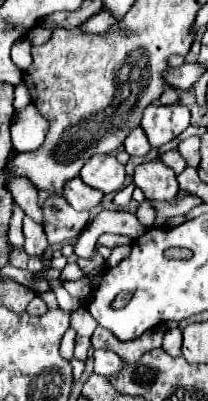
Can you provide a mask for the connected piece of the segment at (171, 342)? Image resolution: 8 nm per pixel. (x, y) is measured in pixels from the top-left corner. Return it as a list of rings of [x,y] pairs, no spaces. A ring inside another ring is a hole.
[[[170,328],[170,330],[166,330],[162,348],[164,348],[170,356],[178,356],[178,354],[180,354],[180,348],[182,348],[182,330],[180,330],[180,328]]]

